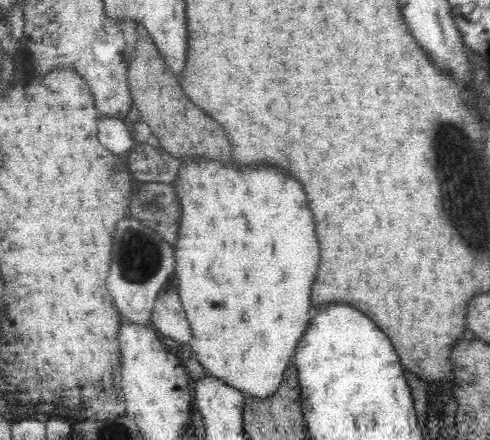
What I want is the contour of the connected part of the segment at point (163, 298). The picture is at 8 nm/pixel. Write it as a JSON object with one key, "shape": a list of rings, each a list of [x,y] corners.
{"shape":[[[173,277],[158,292],[150,324],[162,338],[172,338],[182,345],[191,340],[190,323],[187,322],[187,314],[181,306],[178,286]]]}

